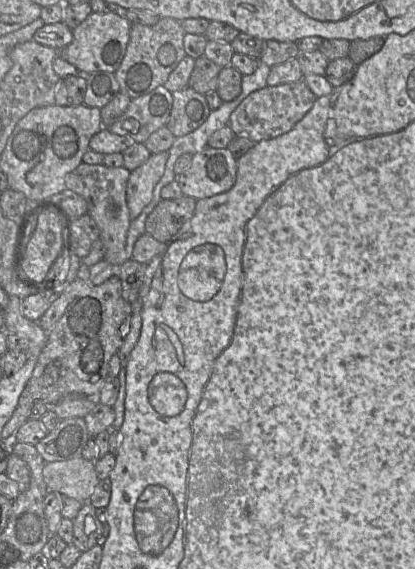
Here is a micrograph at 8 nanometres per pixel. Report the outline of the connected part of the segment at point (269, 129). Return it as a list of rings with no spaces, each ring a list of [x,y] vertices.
[[[303,81],[266,86],[248,95],[231,113],[228,125],[235,136],[248,137],[253,142],[259,142],[275,138],[291,130],[312,108],[317,97],[313,94],[307,84]]]

